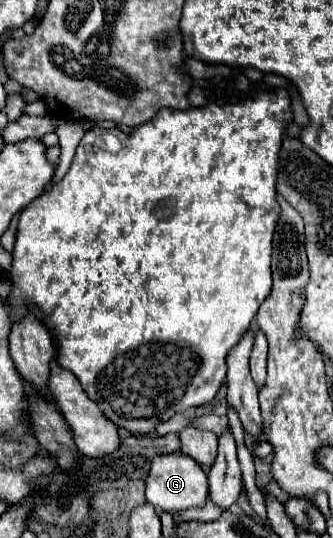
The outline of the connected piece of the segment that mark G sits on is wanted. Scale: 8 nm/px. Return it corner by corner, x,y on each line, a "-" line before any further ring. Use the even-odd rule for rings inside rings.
180,452
158,456
152,462
150,474
146,478
146,502
152,504
158,512
184,512
188,508
202,508
208,500
208,478
204,470
190,458

